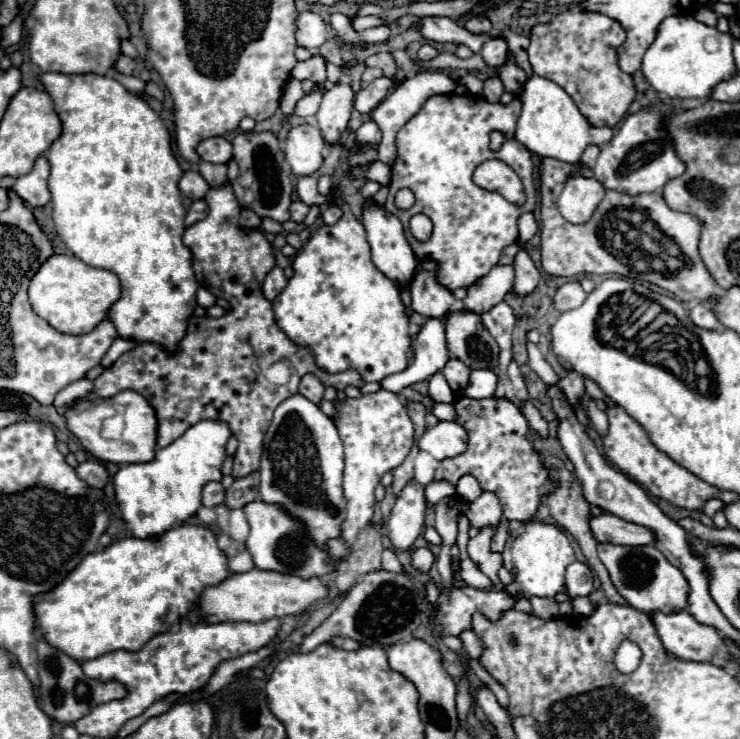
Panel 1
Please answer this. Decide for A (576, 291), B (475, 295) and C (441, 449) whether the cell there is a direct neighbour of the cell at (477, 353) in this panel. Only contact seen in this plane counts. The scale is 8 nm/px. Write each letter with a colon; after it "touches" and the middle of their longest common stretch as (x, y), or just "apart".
A: apart
B: touches (469, 310)
C: apart

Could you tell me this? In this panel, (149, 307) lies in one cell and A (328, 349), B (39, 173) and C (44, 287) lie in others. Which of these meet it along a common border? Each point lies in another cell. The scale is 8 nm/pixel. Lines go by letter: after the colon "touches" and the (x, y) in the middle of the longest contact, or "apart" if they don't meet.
A: apart
B: touches (48, 177)
C: touches (103, 269)

